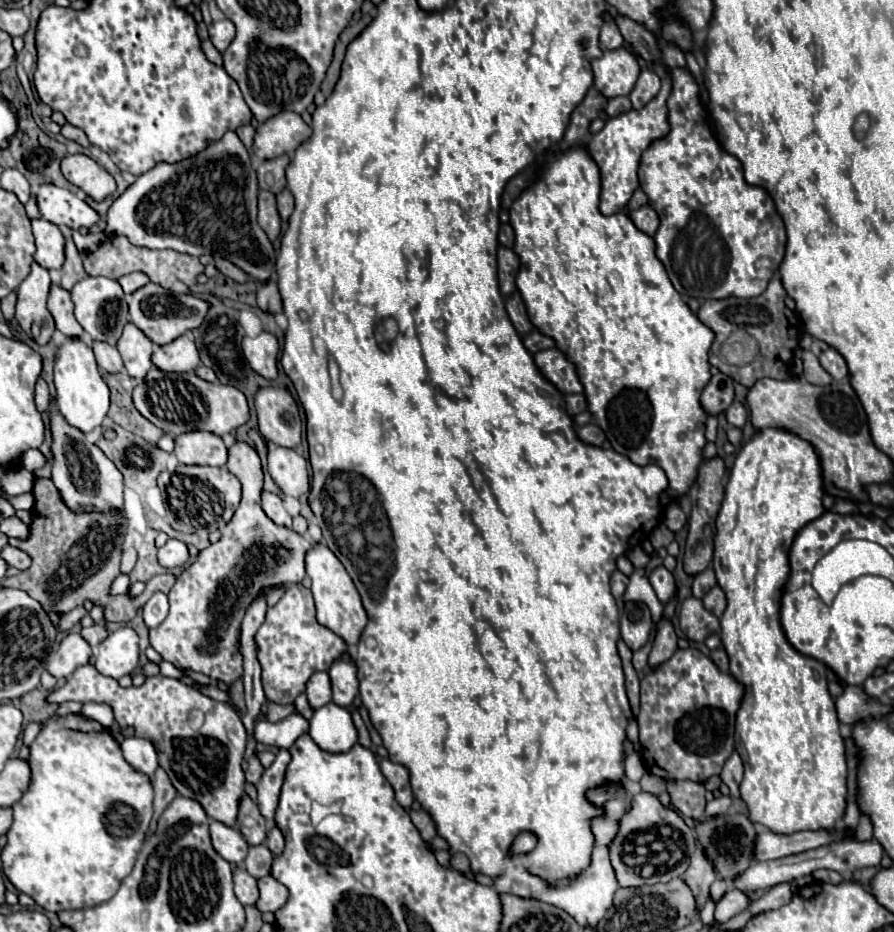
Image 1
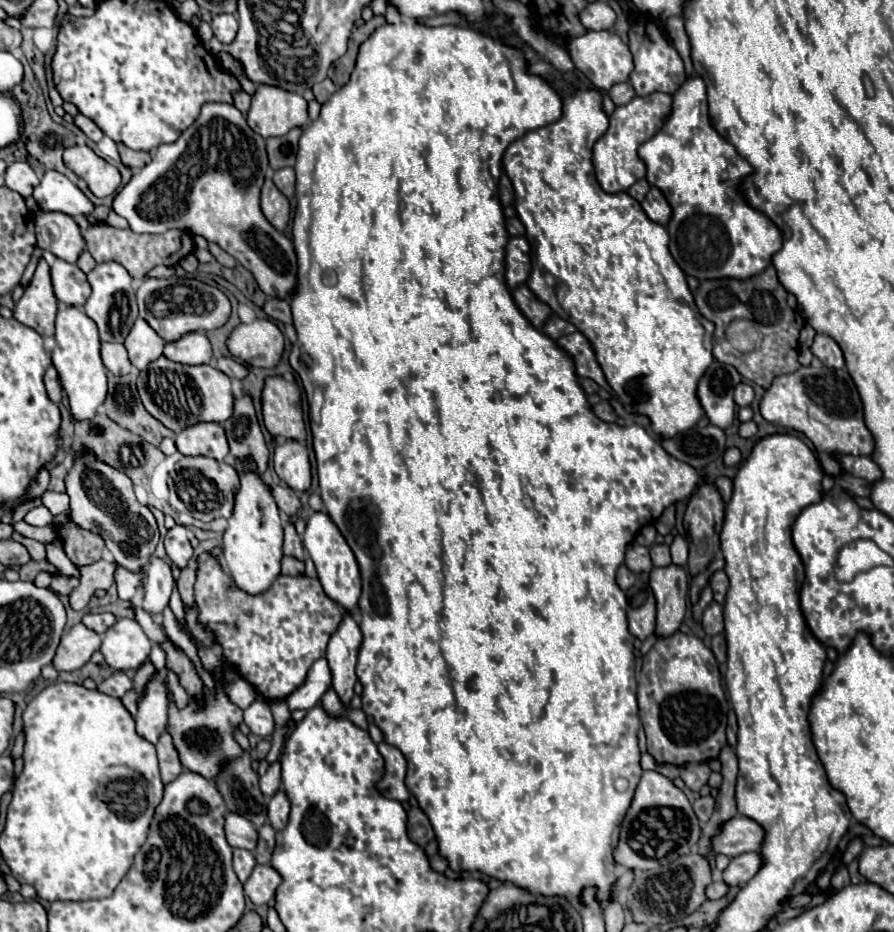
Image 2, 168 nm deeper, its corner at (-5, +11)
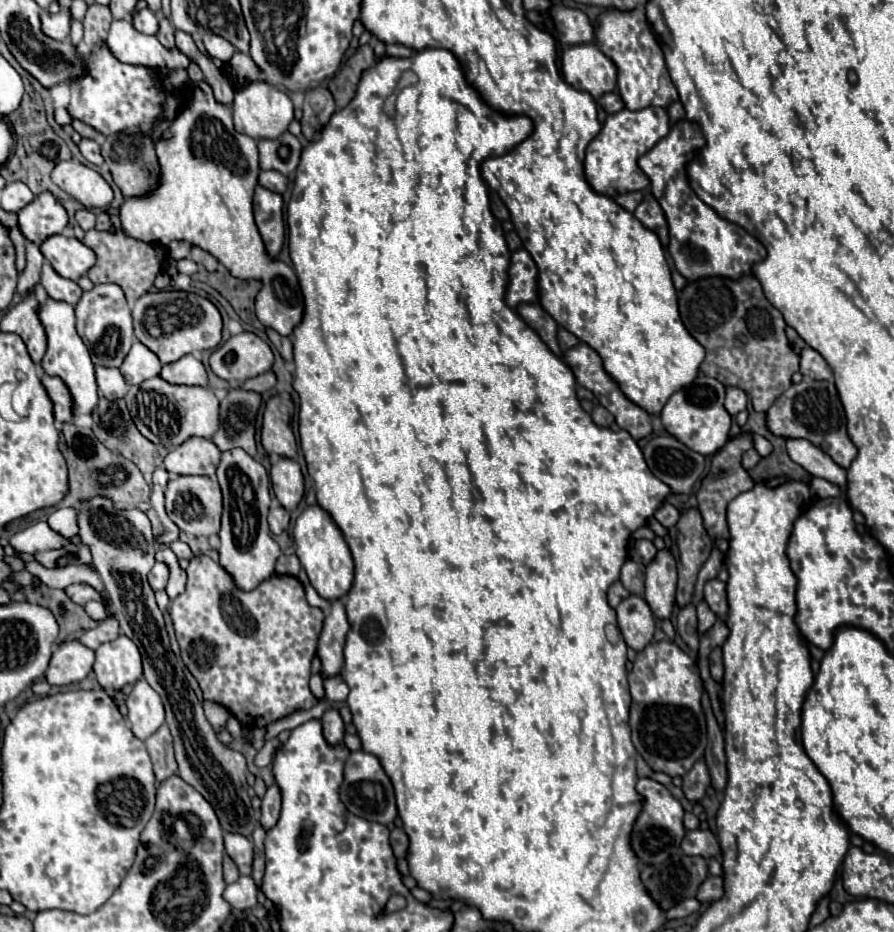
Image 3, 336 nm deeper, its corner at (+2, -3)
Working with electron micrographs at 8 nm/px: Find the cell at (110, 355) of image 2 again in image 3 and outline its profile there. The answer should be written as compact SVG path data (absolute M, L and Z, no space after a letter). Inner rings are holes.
M96 366L96 382L98 382L98 392L104 398L110 398L110 402L124 398L124 394L128 392L128 384L124 382L118 368Z

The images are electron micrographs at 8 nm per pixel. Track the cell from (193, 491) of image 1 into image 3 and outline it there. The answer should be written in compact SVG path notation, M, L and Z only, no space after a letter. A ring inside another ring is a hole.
M176 476L168 482L166 488L166 512L170 520L186 534L192 536L210 536L220 530L222 514L222 494L218 482L208 476Z

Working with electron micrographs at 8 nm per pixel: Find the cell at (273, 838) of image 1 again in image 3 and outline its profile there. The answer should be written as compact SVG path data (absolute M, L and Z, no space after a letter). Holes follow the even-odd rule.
M276 784L268 786L266 796L262 798L262 826L268 830L272 828L280 818L280 788Z

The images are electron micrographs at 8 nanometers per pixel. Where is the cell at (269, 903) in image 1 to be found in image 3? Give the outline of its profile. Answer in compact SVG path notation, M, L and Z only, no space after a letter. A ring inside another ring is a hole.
M240 876L238 882L232 882L224 890L224 900L238 910L248 910L256 906L256 884L250 876Z

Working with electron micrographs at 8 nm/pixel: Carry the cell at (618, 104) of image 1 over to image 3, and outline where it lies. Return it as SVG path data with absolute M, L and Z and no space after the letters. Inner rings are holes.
M616 92L604 94L604 96L600 98L600 104L602 104L602 108L604 108L608 114L614 114L614 112L618 112L618 110L624 108L624 102L622 102L622 98L620 98Z

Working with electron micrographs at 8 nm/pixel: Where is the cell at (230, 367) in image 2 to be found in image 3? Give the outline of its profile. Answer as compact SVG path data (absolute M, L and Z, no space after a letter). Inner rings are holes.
M270 370L270 372L266 372L266 374L260 374L260 376L256 376L256 378L246 380L246 382L242 384L242 388L254 390L254 392L268 392L270 388L274 388L274 384L276 384L276 374Z

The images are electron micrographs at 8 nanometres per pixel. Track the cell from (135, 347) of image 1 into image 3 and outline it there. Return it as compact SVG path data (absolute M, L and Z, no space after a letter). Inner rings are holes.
M138 340L132 344L130 354L120 366L120 372L128 384L142 384L148 378L158 376L160 370L162 370L162 364L158 356Z

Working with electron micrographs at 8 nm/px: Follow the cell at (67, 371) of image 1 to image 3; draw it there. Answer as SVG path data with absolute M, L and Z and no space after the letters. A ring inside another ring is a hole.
M48 298L44 304L38 306L36 312L38 312L38 318L40 318L44 330L46 330L46 338L48 338L48 348L42 358L44 372L50 376L62 378L64 384L70 388L70 394L74 400L74 414L92 412L94 406L98 404L94 364L90 360L90 352L86 350L86 344L82 342L82 338L78 338L78 332L74 326L74 306Z

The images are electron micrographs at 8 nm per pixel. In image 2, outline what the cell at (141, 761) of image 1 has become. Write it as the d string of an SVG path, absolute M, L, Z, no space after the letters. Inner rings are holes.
M159 670L157 678L149 684L145 698L139 704L139 712L135 716L137 734L151 744L157 744L161 732L167 728L167 684L165 670Z

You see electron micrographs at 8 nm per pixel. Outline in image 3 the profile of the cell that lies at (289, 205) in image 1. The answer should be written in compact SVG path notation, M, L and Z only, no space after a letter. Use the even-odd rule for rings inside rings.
M262 170L260 176L258 176L258 184L268 188L268 190L272 190L272 192L282 194L286 190L288 178L284 174L278 174L276 170Z

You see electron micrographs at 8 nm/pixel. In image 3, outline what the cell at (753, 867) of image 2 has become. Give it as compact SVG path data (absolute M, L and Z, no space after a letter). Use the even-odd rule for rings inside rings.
M708 876L706 882L702 882L702 886L698 888L696 898L700 902L714 902L714 900L722 898L722 894L724 894L724 880L720 876L718 878L716 876Z

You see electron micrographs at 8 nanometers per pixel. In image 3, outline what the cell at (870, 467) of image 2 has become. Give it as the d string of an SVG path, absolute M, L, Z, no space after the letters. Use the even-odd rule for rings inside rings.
M786 438L786 450L788 450L788 456L796 464L800 464L808 474L834 482L842 488L842 492L846 492L846 470L840 468L818 446L814 446L812 442L806 442L804 438Z

